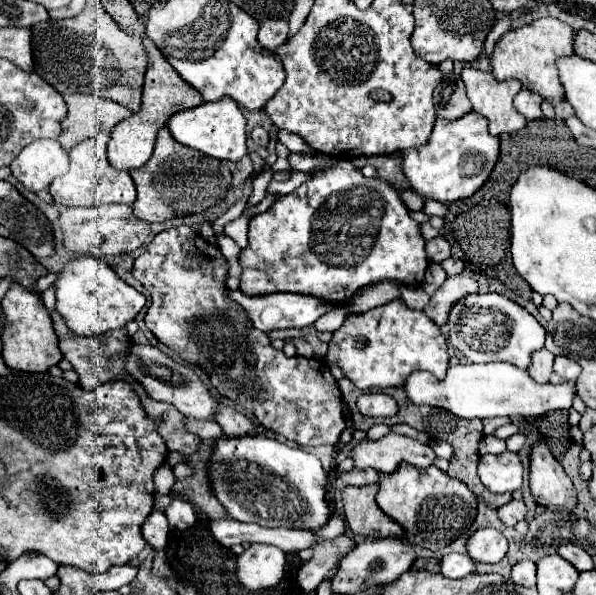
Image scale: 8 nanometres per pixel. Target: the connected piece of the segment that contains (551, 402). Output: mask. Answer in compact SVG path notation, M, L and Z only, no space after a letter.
M490 362L490 364L458 364L458 366L450 366L448 374L444 380L436 380L430 372L414 372L414 376L408 376L406 380L406 392L410 396L410 400L414 404L426 404L426 406L436 406L436 408L444 408L448 412L452 412L458 418L492 418L492 416L542 416L546 412L552 410L568 410L574 402L576 396L576 386L574 382L564 382L564 384L538 384L526 370L508 364L508 362Z

